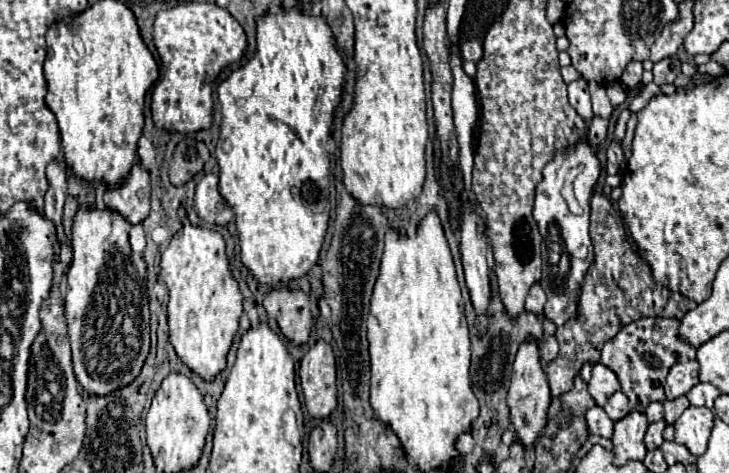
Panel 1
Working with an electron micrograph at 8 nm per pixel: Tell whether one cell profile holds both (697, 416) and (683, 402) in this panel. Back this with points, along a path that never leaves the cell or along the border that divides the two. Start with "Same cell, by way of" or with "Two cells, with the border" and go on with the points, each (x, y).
Two cells, with the border (673, 426), (673, 423), (675, 423), (675, 421), (683, 414), (683, 411), (685, 411), (685, 409), (687, 409), (687, 407), (690, 406)

